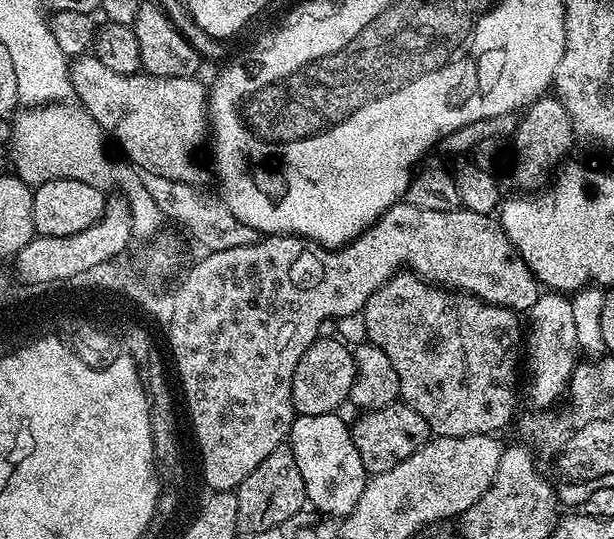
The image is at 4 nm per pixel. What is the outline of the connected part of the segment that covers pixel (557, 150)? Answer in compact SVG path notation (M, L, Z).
M542 97L529 104L518 118L517 131L511 140L511 171L513 167L514 181L529 193L544 188L551 173L562 166L566 158L564 155L572 149L573 143L575 136L571 117L567 117L567 109L563 109L556 97Z

